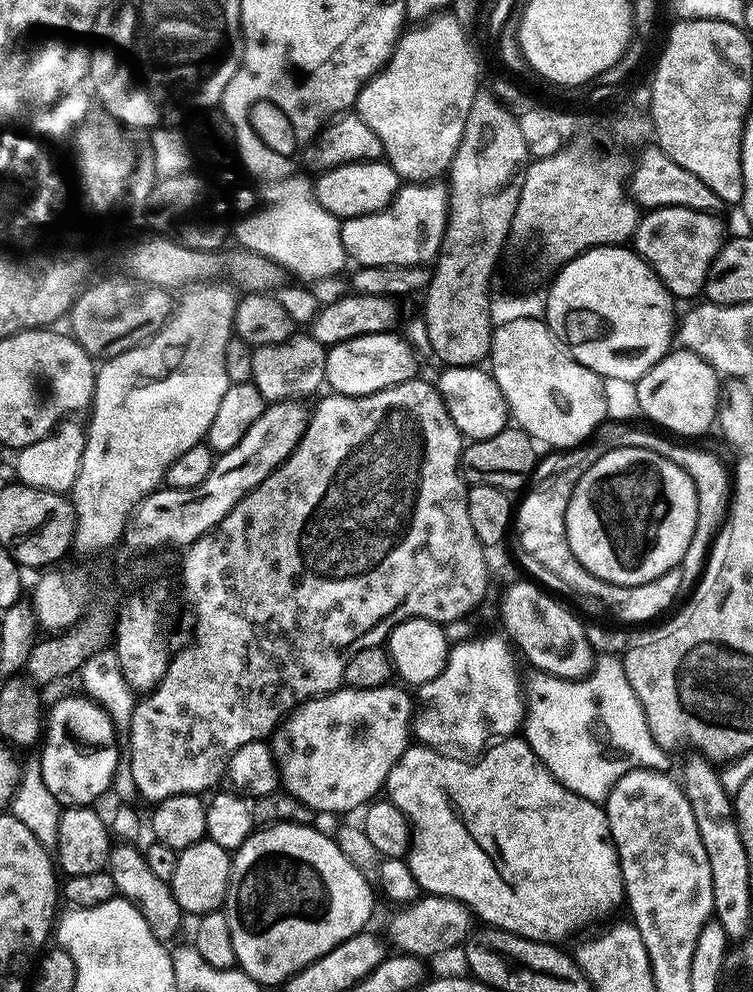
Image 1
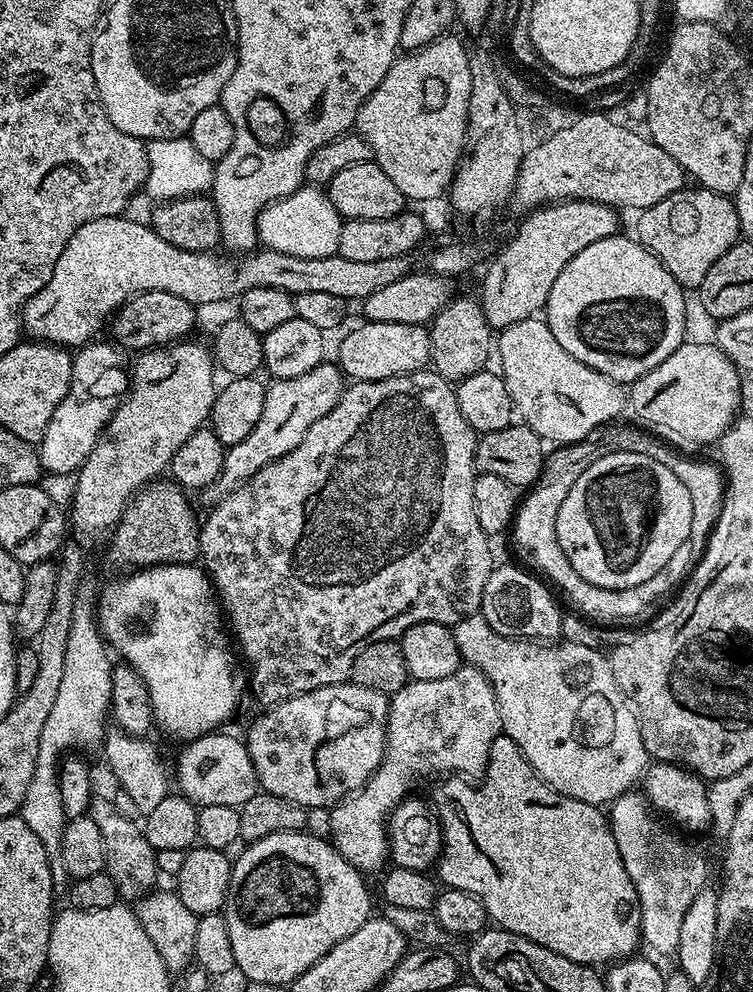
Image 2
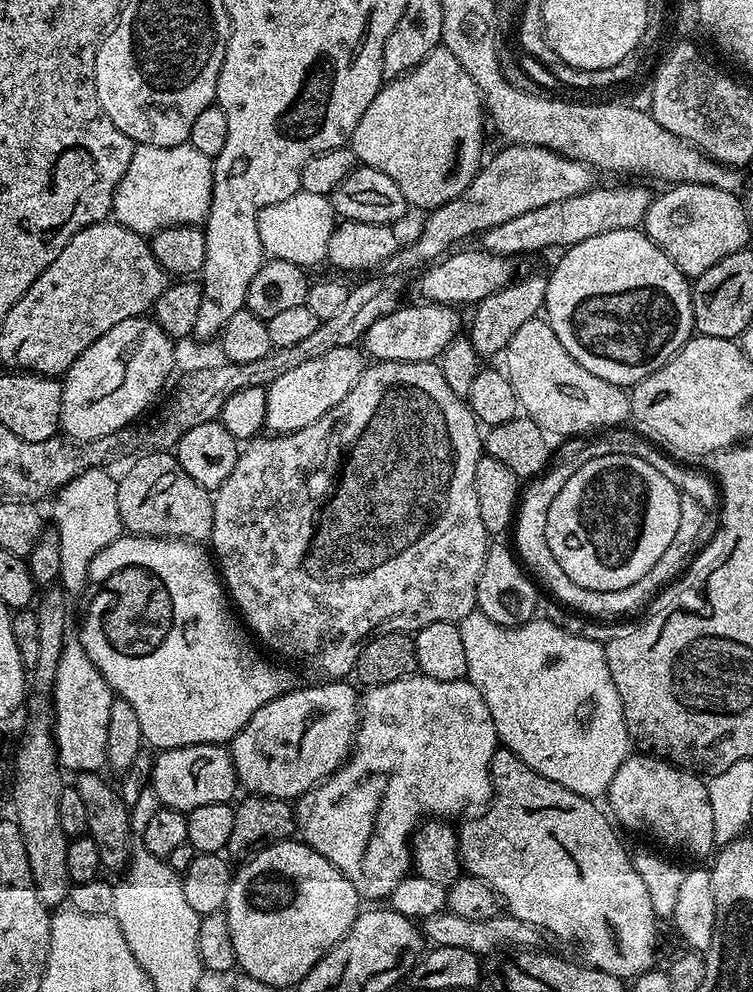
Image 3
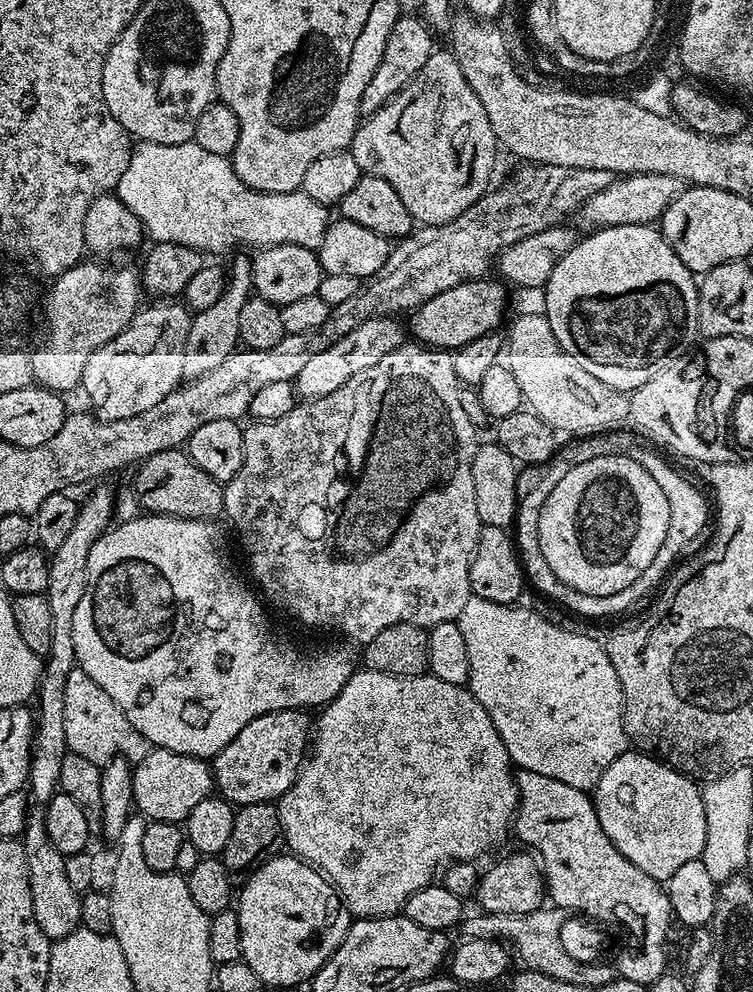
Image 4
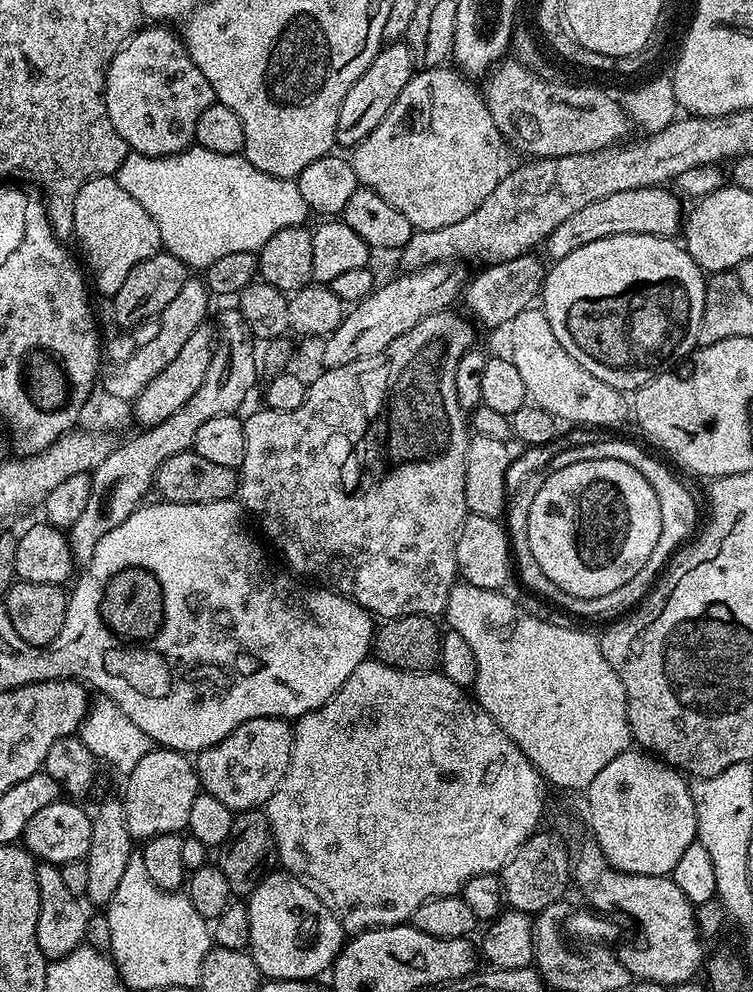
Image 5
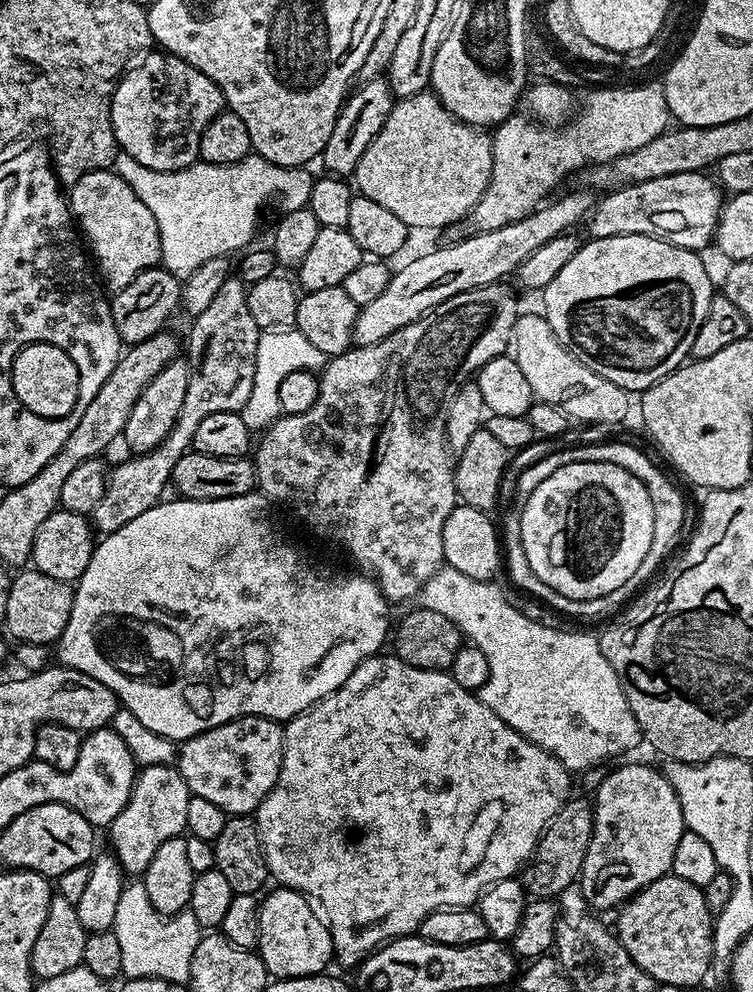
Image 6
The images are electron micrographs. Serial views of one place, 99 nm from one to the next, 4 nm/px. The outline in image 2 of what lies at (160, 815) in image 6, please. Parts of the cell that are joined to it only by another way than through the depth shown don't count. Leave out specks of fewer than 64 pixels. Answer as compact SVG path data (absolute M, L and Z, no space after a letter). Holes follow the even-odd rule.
M217 730L215 732L208 732L204 736L198 736L195 740L187 741L183 745L184 750L180 754L180 761L176 764L176 778L174 774L174 780L180 783L180 788L178 788L179 795L185 796L189 802L200 808L205 808L206 806L230 806L234 809L239 809L245 802L250 798L254 798L254 794L258 791L258 785L256 783L256 775L254 774L254 762L250 762L250 754L248 753L247 743L243 739L240 740L236 736L227 736L224 730Z

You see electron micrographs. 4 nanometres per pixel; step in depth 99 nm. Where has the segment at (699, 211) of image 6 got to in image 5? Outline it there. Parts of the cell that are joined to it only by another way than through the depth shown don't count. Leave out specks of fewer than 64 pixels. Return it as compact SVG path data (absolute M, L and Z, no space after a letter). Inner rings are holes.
M671 187L639 188L638 190L622 190L618 194L610 194L607 198L598 198L598 202L590 202L565 218L546 241L547 259L555 262L574 254L574 250L582 250L590 242L598 242L611 236L626 234L642 234L643 236L663 236L672 238L681 231L682 221L686 216L681 197Z

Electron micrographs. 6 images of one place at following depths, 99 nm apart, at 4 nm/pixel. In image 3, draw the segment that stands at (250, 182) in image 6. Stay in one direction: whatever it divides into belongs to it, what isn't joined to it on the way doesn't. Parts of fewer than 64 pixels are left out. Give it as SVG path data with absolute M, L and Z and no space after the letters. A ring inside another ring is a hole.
M179 144L163 148L162 146L139 145L130 158L130 166L110 196L110 212L115 223L124 224L141 236L151 237L153 232L163 228L172 228L176 224L199 225L207 217L208 206L212 202L212 160L192 144ZM298 191L286 198L286 202L266 206L260 212L262 246L271 259L294 262L308 270L311 264L323 265L327 261L330 234L337 223L338 217L329 197Z

